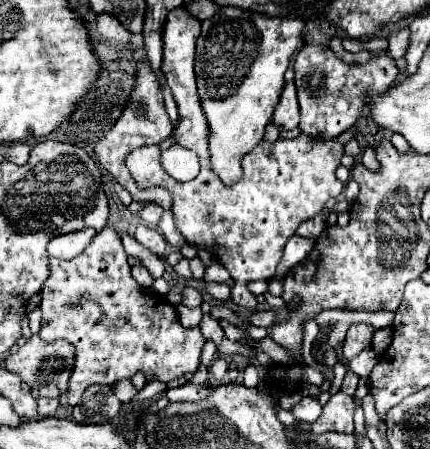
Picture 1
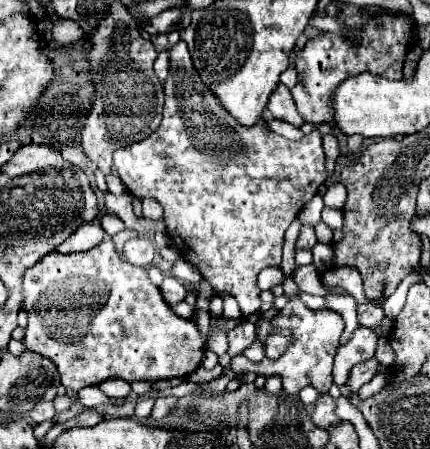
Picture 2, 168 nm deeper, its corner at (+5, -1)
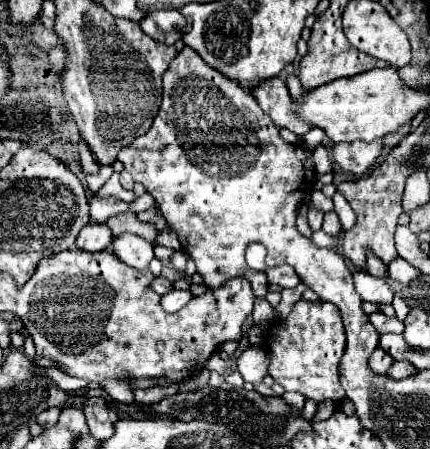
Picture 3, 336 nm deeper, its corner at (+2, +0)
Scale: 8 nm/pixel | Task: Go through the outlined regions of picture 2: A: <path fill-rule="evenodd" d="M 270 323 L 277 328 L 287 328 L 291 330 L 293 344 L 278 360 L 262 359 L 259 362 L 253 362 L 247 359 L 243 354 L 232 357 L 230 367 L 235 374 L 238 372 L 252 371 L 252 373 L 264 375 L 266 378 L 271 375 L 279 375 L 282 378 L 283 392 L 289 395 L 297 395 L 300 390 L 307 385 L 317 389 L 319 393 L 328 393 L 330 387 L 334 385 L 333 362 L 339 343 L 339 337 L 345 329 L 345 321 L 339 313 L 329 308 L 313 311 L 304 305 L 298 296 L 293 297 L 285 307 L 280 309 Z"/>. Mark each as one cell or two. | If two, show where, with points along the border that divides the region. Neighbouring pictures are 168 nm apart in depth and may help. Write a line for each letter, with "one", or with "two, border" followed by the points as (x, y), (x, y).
A: one

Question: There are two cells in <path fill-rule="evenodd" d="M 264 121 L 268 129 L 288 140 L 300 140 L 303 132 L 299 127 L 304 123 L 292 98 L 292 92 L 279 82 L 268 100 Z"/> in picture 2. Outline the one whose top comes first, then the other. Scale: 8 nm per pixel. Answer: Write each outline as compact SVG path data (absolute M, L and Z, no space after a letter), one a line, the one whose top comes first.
M279 82L278 87L268 100L266 113L281 121L286 121L294 127L300 127L304 120L297 110L292 98L292 92L286 85Z
M266 115L264 121L266 122L268 129L271 129L272 132L281 135L282 137L285 137L285 139L300 140L300 138L303 138L303 132L300 131L301 129L290 125L290 123L286 123L286 121L276 119L271 117L271 115Z

